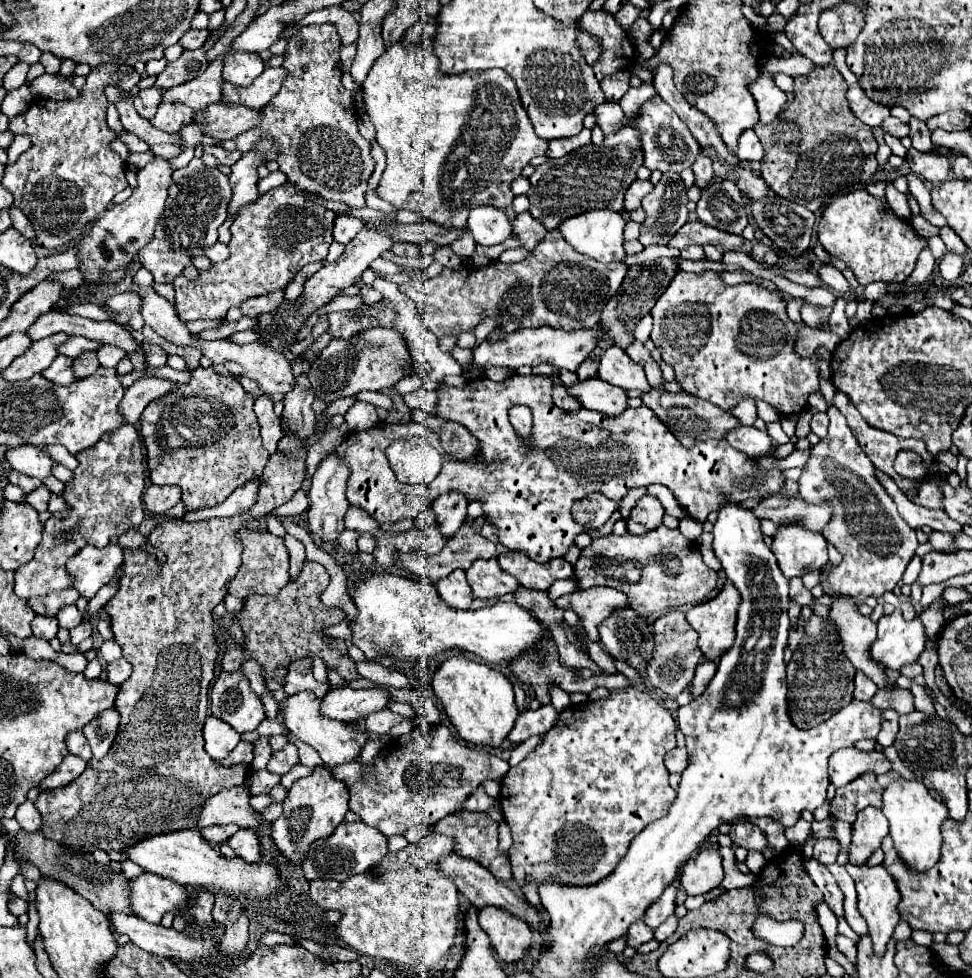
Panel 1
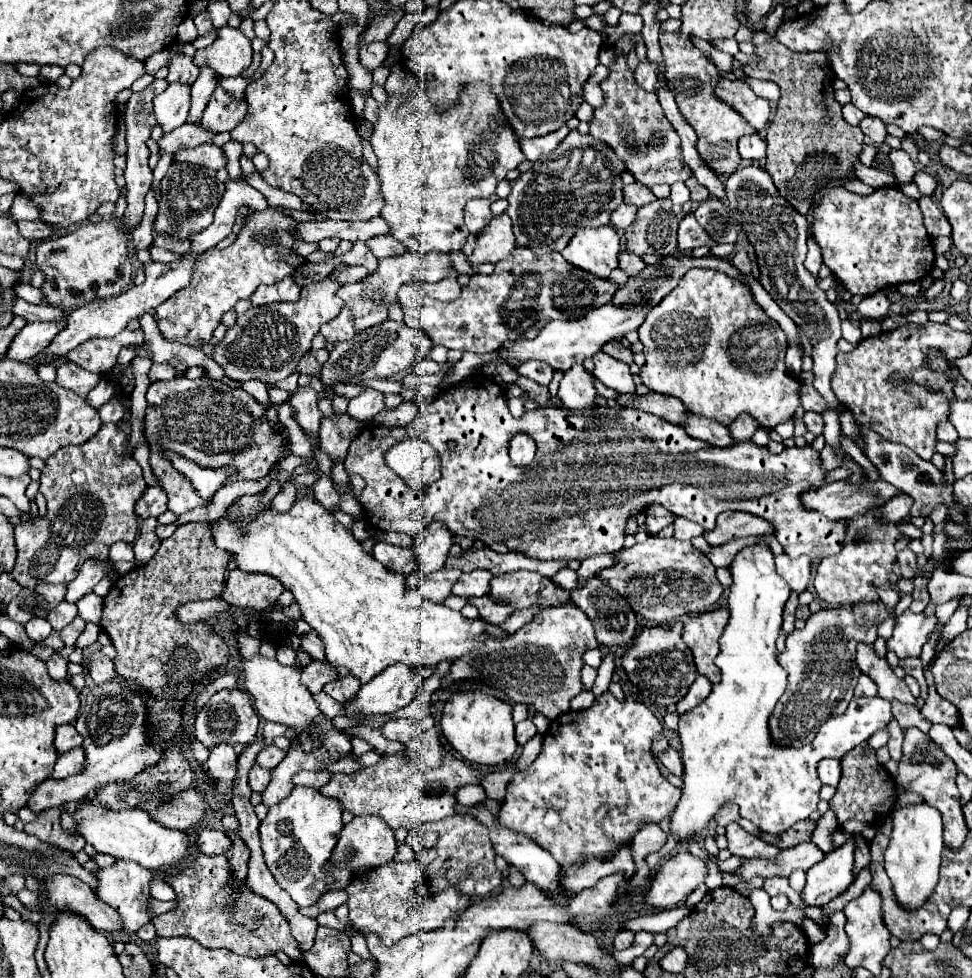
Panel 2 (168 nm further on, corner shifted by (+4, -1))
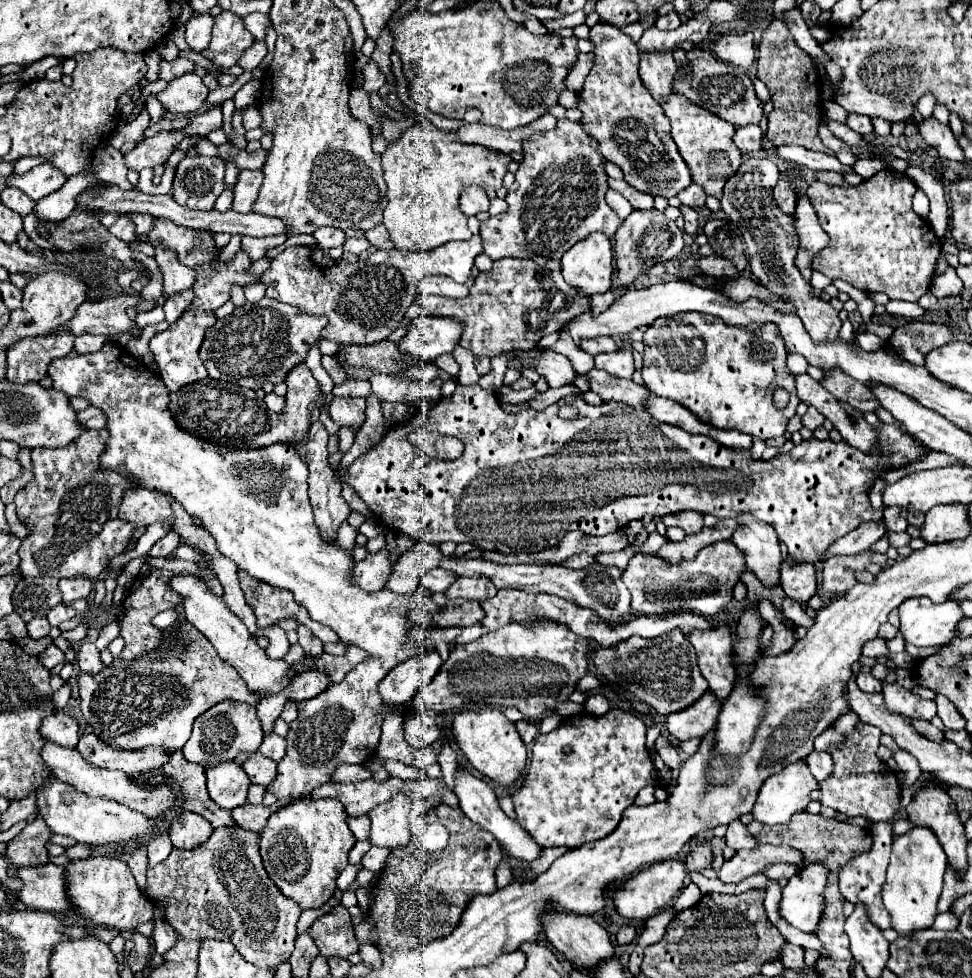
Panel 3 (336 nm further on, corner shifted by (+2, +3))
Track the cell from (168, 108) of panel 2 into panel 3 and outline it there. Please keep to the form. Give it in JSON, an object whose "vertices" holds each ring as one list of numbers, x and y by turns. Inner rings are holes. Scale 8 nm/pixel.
{"vertices":[[189,72,171,80,167,88,157,94,157,98,169,112,193,112,205,104,207,94,209,88,203,84,201,76]]}

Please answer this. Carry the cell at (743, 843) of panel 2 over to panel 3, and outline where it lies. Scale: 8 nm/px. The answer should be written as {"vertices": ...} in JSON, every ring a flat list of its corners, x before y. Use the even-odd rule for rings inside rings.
{"vertices":[[733,820,727,828,727,834,725,834,725,840,727,840,727,846,733,848,733,850,739,850,739,848,755,848,759,842,747,832,745,824,741,820]]}

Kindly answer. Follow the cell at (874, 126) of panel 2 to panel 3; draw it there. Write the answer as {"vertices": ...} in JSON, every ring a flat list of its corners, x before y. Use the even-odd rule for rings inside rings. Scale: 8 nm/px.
{"vertices":[[849,114,845,120,845,126,849,126,853,132,861,134,863,138,871,138,873,136,873,128,871,128,871,120,867,116,861,114]]}

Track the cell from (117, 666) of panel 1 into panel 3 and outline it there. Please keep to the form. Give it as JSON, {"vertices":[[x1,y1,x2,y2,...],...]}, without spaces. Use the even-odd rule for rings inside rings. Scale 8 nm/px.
{"vertices":[[83,642,77,650,77,664,83,672,99,672,103,668,103,662,99,658,99,650,91,642]]}

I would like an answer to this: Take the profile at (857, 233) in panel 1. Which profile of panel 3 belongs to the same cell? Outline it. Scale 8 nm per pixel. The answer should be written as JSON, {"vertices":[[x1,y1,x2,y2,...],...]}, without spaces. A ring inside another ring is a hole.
{"vertices":[[881,170,881,172,873,174,871,178,863,180,861,184,857,184,857,186,829,186,823,184,823,182,811,182,809,188,807,188,807,196,809,196,813,208,815,208,817,216,819,216,821,228,827,232,827,236,829,236,829,240,831,240,831,242,819,252,817,258,813,256,813,270,819,270,819,272,823,272,825,276,829,276,829,278,833,278,833,280,835,280,835,278,841,278,841,280,853,284,855,288,859,288,859,290,863,290,863,292,883,292,883,294,887,294,891,300,917,302,925,292,929,292,931,280,933,280,933,276,935,276,935,264,937,264,937,258,941,256,941,240,927,228,927,222,925,222,923,218,919,218,919,216,913,212,911,200,913,200,913,194,915,194,915,192,917,192,917,186,915,186,905,174,895,172,895,170]]}

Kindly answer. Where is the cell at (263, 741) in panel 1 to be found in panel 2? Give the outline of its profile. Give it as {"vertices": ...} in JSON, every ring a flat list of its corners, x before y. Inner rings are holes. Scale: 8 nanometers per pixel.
{"vertices":[[267,722,267,724,265,724,265,728,263,728,263,740,265,740,265,744,263,744,263,746,271,746,271,744,273,744,273,738,283,736,283,734,287,734,287,730,285,730,285,726,283,726,283,724]]}

